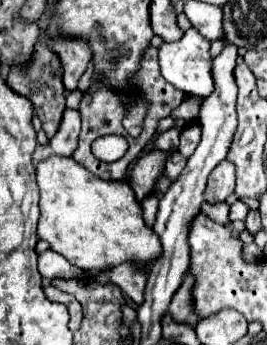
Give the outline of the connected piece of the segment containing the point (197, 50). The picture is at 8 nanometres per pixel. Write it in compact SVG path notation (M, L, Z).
M195 28L185 30L183 38L177 42L163 42L159 48L159 66L163 78L173 84L175 88L183 90L185 94L193 96L209 96L213 92L213 78L211 78L211 54L209 54L209 42L199 36Z

